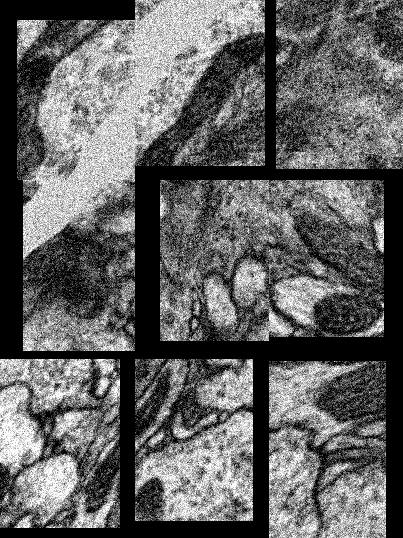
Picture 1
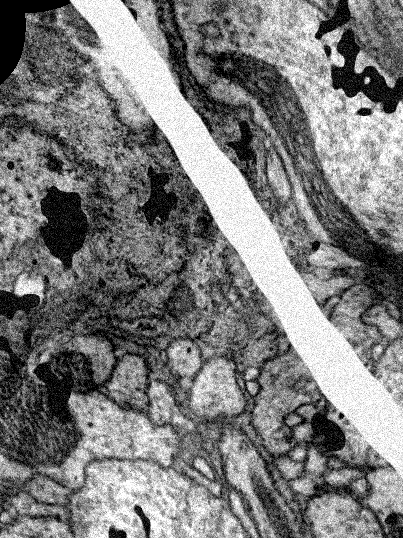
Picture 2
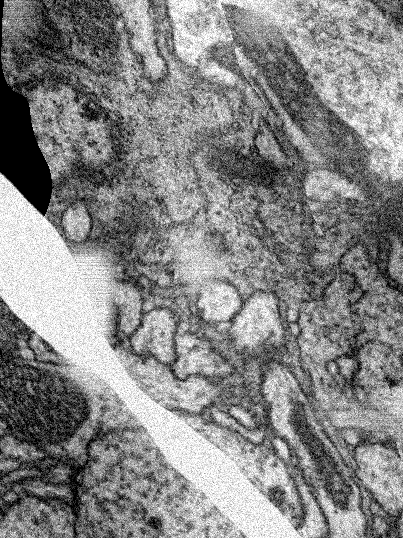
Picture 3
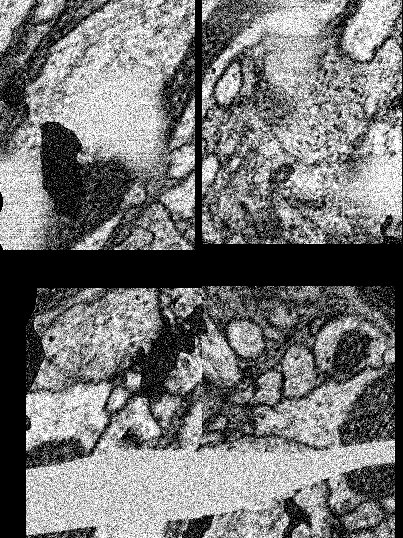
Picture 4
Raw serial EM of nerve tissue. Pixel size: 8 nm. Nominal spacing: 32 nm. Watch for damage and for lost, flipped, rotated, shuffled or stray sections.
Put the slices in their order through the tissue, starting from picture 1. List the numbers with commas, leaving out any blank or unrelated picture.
1, 3, 2, 4

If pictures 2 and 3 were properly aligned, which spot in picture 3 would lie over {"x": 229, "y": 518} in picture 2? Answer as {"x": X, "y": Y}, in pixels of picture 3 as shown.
{"x": 271, "y": 467}

